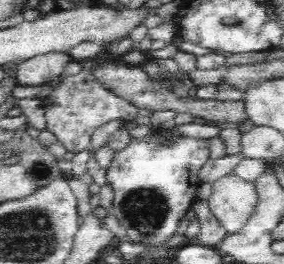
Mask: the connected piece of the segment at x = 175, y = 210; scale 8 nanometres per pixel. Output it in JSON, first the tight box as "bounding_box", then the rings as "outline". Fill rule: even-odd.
{"bounding_box":[107,127,211,245],"outline":[[[173,127],[169,131],[152,130],[144,136],[129,134],[125,147],[114,151],[111,163],[107,165],[107,187],[113,191],[111,214],[127,230],[127,241],[145,245],[161,245],[175,233],[181,219],[197,200],[197,187],[201,167],[209,161],[211,140],[201,137],[187,137]]]}

